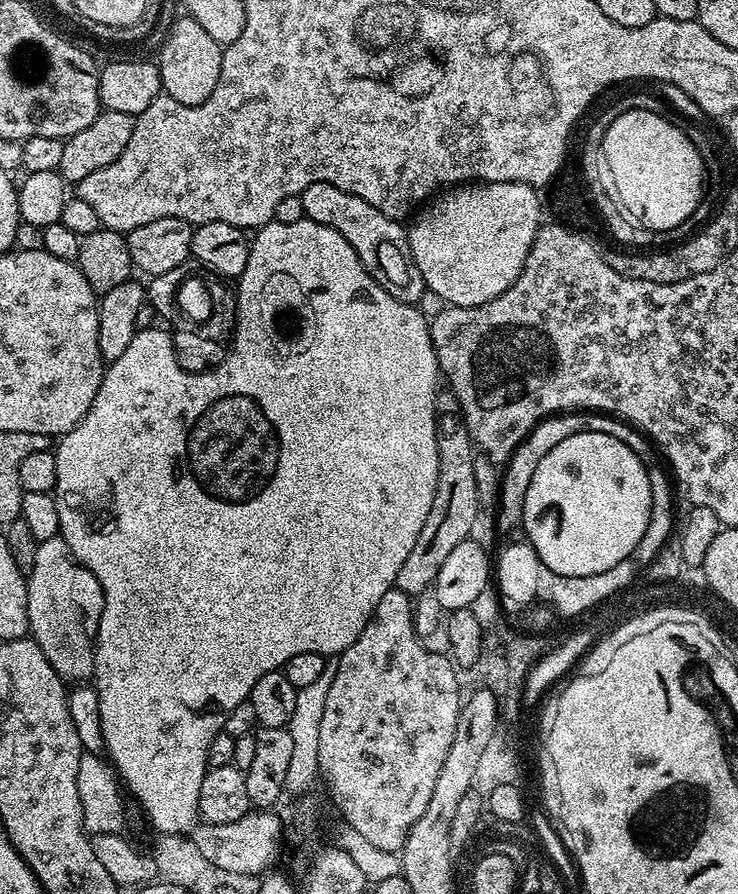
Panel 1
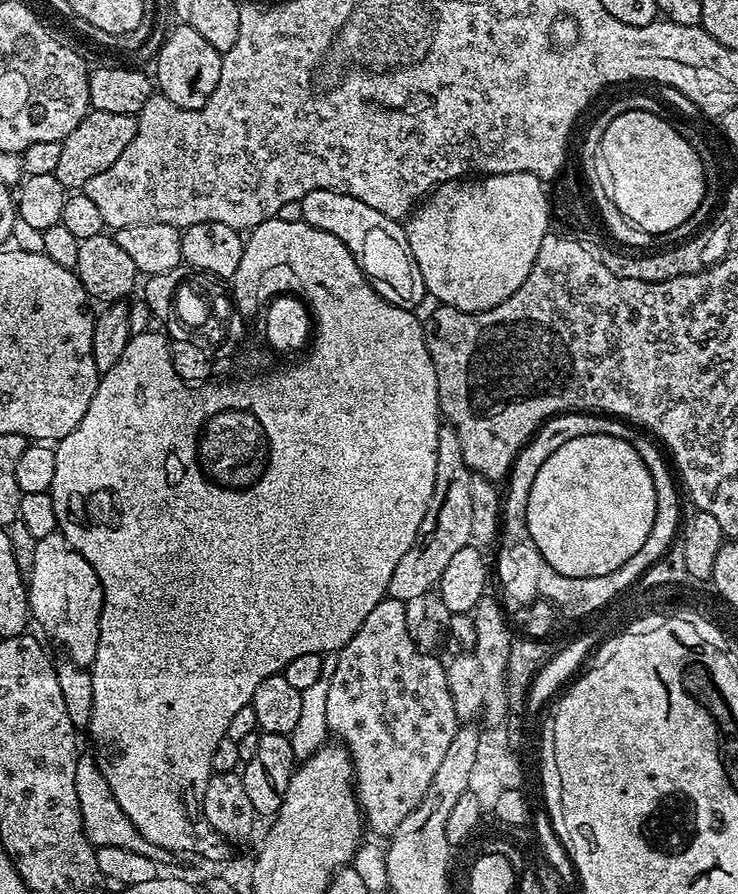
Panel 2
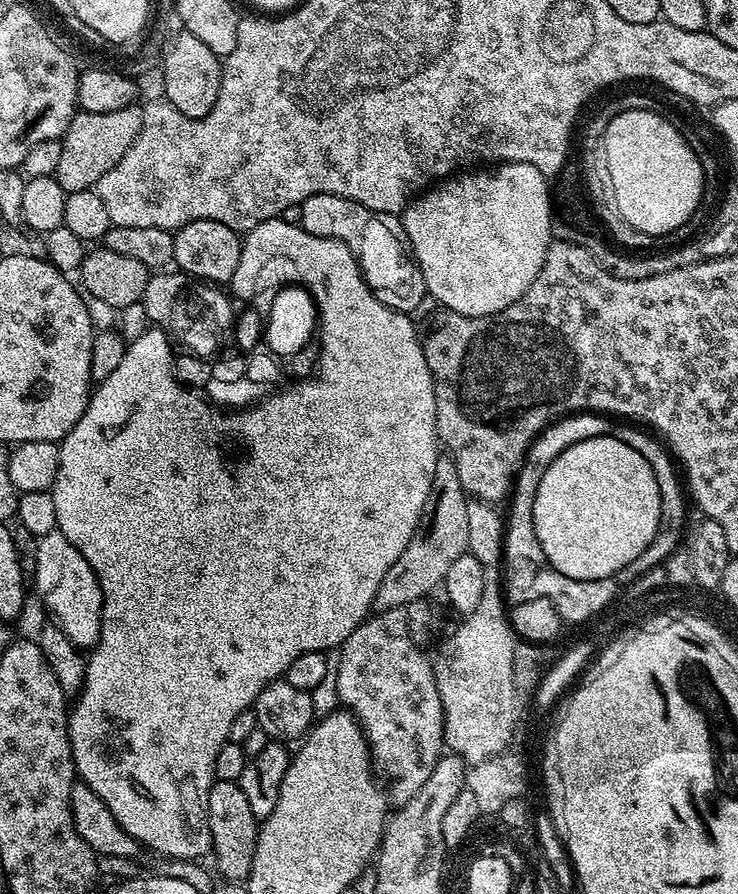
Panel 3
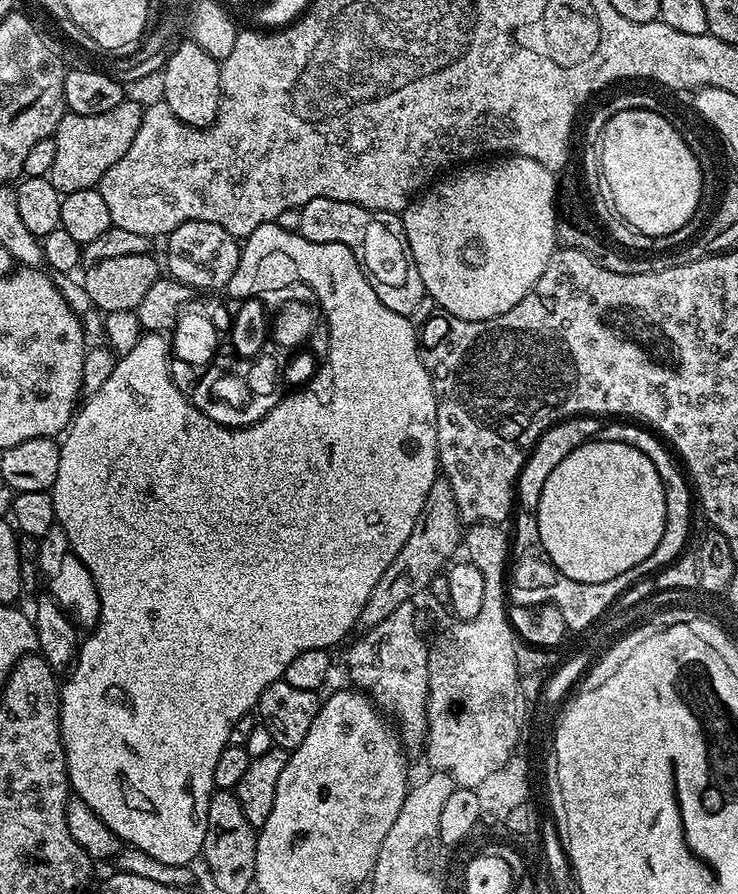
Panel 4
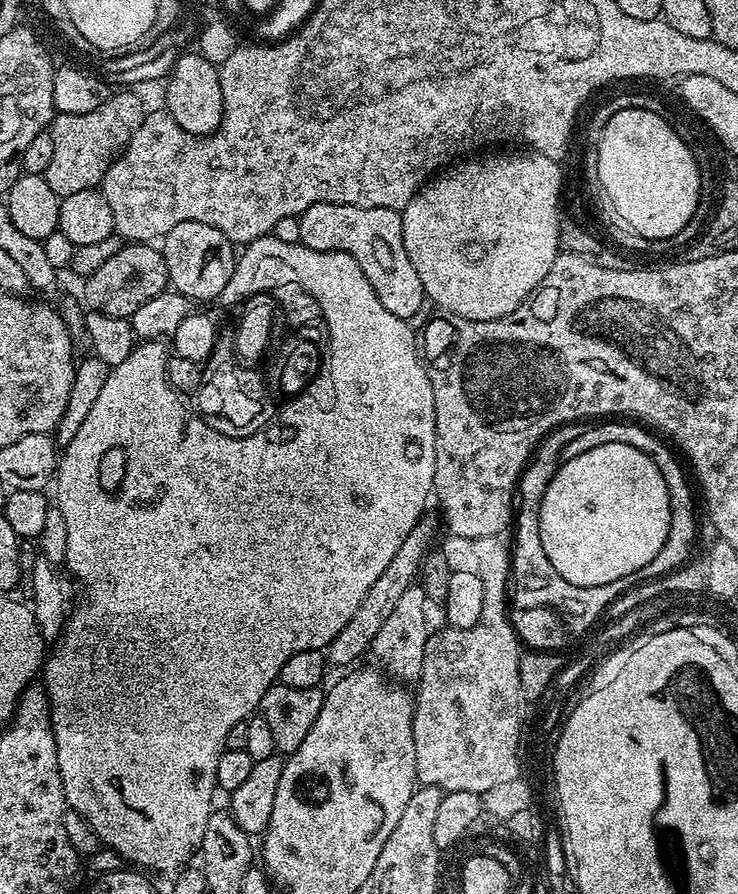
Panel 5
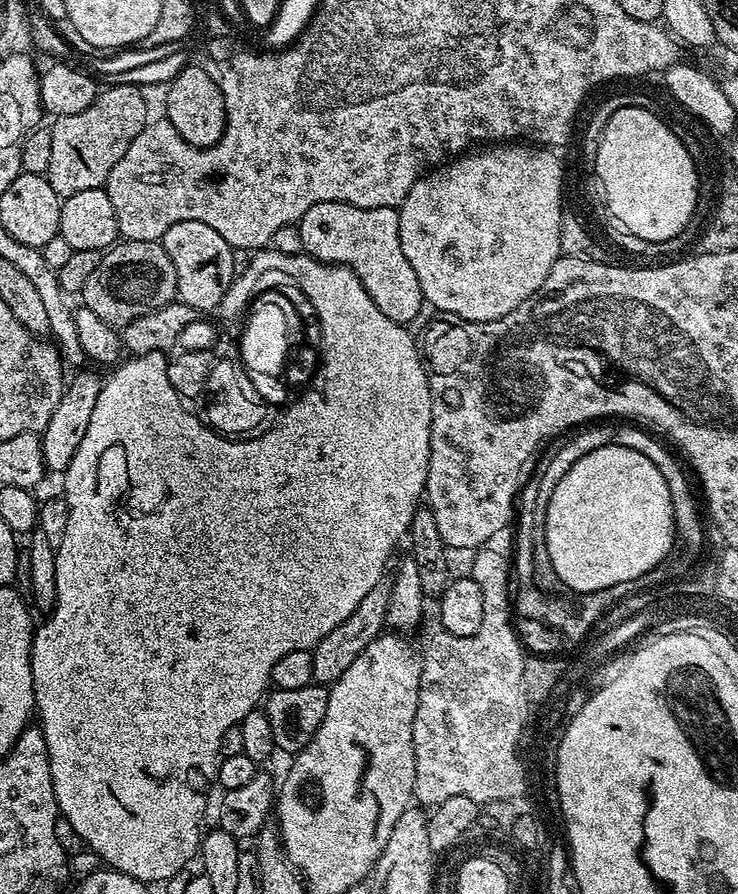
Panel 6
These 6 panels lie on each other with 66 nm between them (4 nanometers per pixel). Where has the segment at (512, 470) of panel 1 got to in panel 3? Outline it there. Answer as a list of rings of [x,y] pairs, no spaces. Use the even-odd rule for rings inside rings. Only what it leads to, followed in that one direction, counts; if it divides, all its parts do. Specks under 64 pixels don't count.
[[[571,413],[552,421],[528,448],[524,456],[523,464],[519,468],[516,479],[513,481],[513,489],[510,493],[508,503],[510,508],[506,510],[507,516],[512,520],[514,530],[528,530],[528,522],[533,520],[534,498],[537,497],[538,486],[541,485],[542,475],[549,469],[551,462],[578,441],[586,441],[588,438],[600,437],[611,431],[607,417],[599,413]]]

